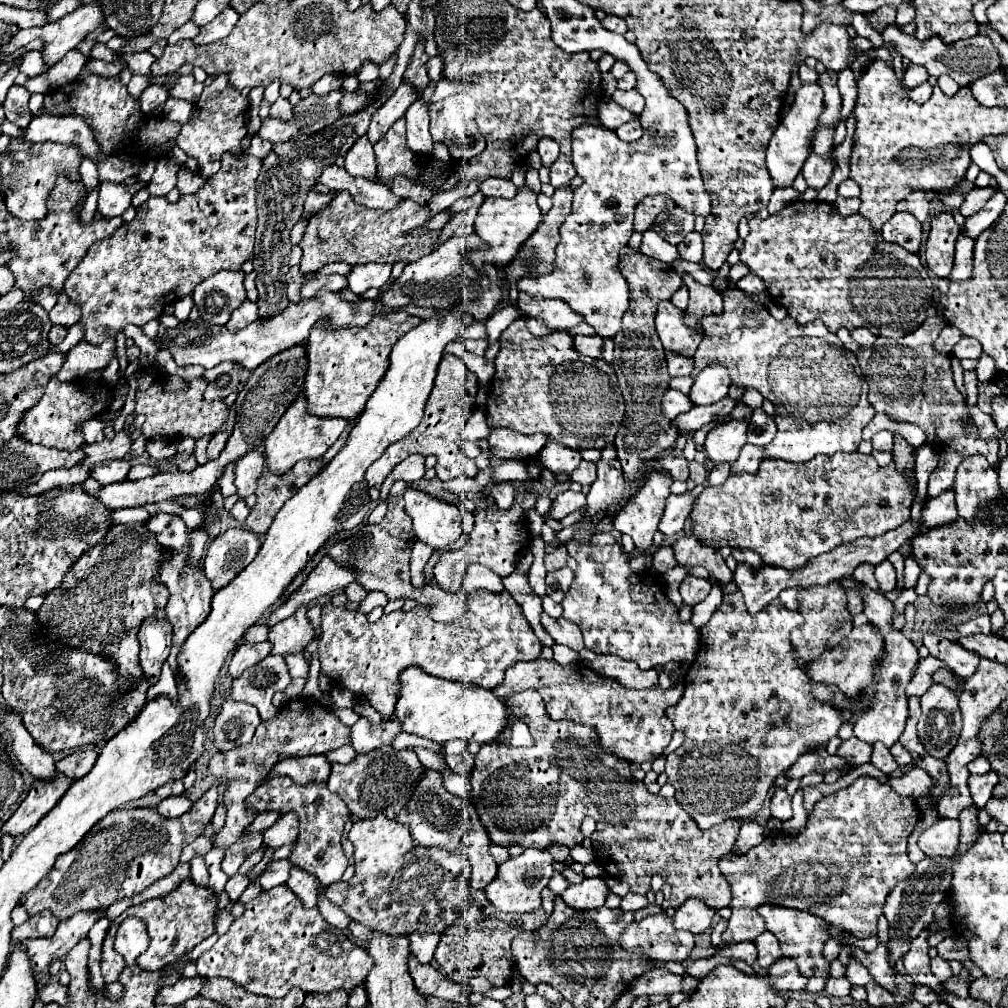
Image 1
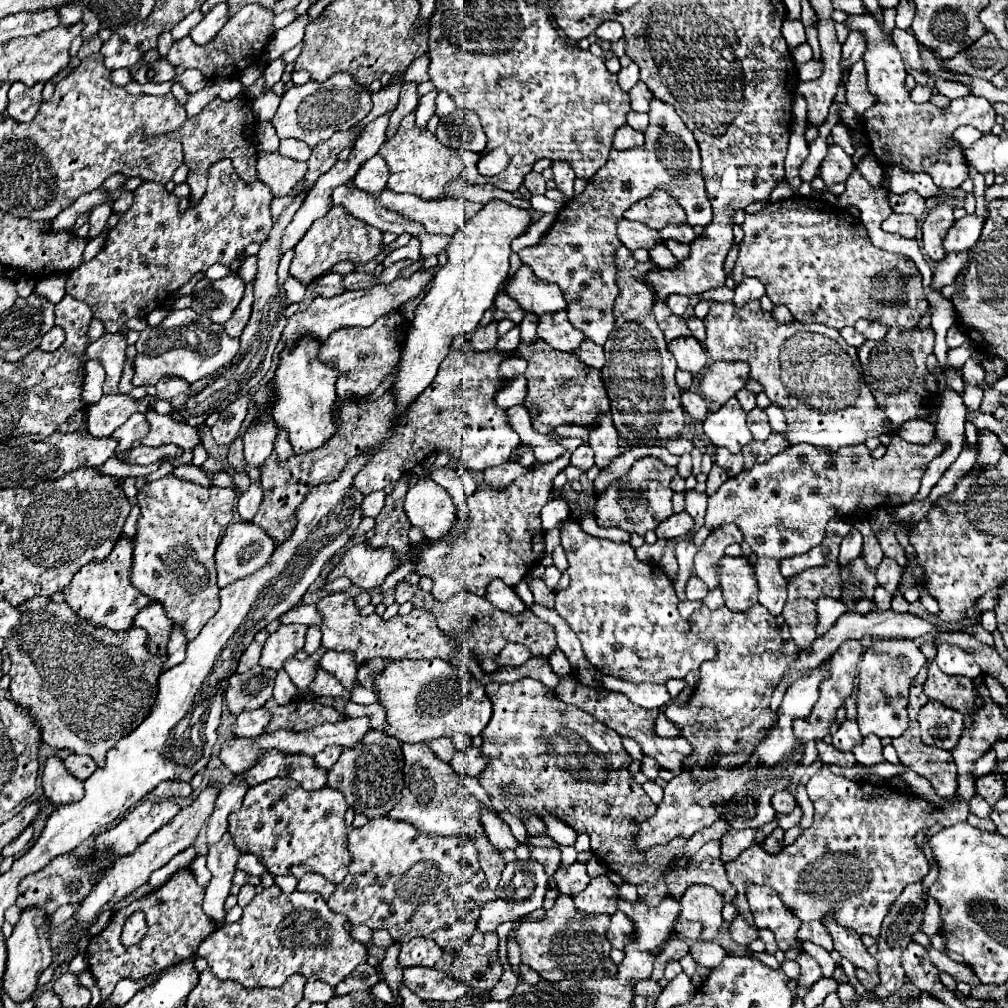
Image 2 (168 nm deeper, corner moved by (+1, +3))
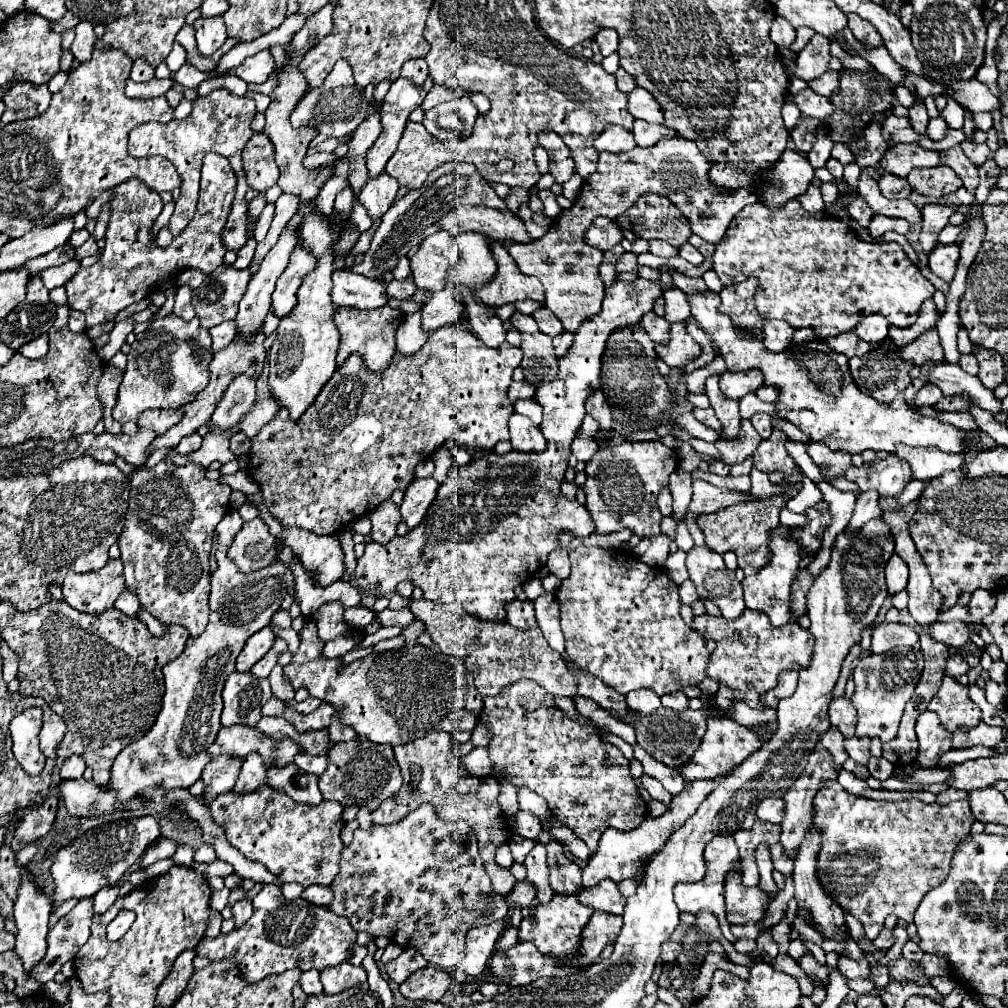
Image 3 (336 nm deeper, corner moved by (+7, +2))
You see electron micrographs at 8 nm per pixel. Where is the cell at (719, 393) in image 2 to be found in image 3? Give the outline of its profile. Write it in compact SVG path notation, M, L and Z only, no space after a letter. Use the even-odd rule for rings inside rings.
M746 370L746 372L726 372L720 378L720 390L726 398L734 398L740 400L742 396L756 392L760 386L764 386L762 382L762 372L760 370Z

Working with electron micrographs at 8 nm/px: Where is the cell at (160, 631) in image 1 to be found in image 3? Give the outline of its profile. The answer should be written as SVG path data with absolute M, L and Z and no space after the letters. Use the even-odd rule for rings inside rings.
M124 590L124 592L118 596L118 600L116 600L114 606L116 606L118 610L122 610L126 616L132 616L132 618L136 618L136 616L138 616L138 610L140 610L138 596L136 596L134 592L130 592L130 590Z

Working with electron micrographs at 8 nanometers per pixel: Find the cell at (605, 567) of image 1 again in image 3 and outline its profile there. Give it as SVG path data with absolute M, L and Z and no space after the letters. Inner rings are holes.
M580 546L570 552L572 574L562 580L556 592L560 604L560 624L566 638L566 652L574 664L620 694L648 688L658 696L676 692L684 686L698 686L706 678L710 654L704 638L692 632L680 616L678 584L674 584L662 568L652 568L624 550L604 550L596 546Z

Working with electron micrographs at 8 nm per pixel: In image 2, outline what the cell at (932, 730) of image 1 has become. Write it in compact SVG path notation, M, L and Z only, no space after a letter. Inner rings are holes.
M928 701L918 715L922 741L940 749L954 749L962 735L962 713L940 705L940 701Z

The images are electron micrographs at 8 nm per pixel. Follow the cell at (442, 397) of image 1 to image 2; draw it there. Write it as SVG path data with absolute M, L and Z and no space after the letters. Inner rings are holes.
M456 337L450 345L448 357L440 363L436 379L416 399L416 403L412 403L412 409L400 417L404 419L398 423L402 427L396 427L394 433L390 433L392 427L388 427L392 425L390 415L394 407L394 397L390 397L388 391L372 403L366 399L338 399L334 407L340 419L338 431L322 447L304 455L294 453L292 445L288 443L288 433L280 429L272 455L260 467L264 501L252 521L260 525L276 543L284 541L294 529L294 513L308 493L308 487L334 481L350 457L374 445L378 447L374 457L354 477L354 487L364 495L378 489L390 493L400 475L412 471L432 453L446 451L450 455L450 463L464 463L472 475L482 475L488 467L504 463L520 445L520 437L508 425L504 409L494 403L496 391L500 389L502 381L506 381L498 375L498 365L502 359L504 355L498 355L496 349L478 353L472 349L468 337Z

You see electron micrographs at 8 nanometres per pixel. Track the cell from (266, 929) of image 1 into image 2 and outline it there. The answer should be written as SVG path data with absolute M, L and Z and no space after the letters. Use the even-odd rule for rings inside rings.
M278 885L264 889L256 895L242 913L242 919L236 923L224 923L210 937L204 939L198 947L198 957L208 961L208 967L218 979L232 979L242 983L246 989L254 987L280 987L290 975L298 973L306 979L318 977L328 985L338 985L352 971L368 961L368 947L350 937L350 921L344 915L338 915L328 909L326 901L318 893L284 893Z

